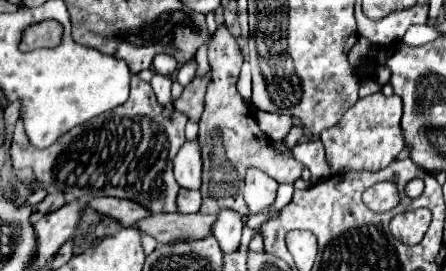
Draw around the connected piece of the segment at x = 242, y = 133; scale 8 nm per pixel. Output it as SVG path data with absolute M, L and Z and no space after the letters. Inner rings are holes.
M226 25L218 27L214 33L210 47L208 47L208 61L212 65L212 81L206 89L206 103L204 113L200 119L200 131L198 141L204 157L204 169L202 169L202 213L220 213L220 209L232 209L240 213L242 217L248 217L248 207L242 199L242 181L244 173L250 167L258 167L260 171L268 173L278 183L294 185L294 181L302 173L302 163L296 161L290 153L290 149L300 141L302 129L292 127L290 133L284 137L286 151L274 149L272 141L258 129L252 113L246 109L244 99L240 97L236 83L238 73L242 65L242 51L236 41L236 37L226 29ZM212 143L222 143L222 147L212 147Z

